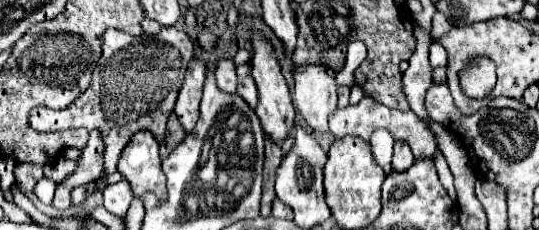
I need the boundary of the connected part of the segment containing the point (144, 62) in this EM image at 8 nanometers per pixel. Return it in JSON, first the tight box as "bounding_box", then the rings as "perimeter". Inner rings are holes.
{"bounding_box":[30,26,194,176],"perimeter":[[[164,26],[156,36],[130,36],[110,28],[102,38],[104,50],[98,68],[94,68],[92,86],[64,110],[34,108],[30,112],[30,126],[34,130],[68,130],[80,126],[88,130],[98,128],[104,134],[104,176],[108,176],[116,172],[120,152],[138,130],[150,130],[158,142],[164,140],[168,116],[174,110],[188,62],[194,58],[194,40],[178,26]]]}

